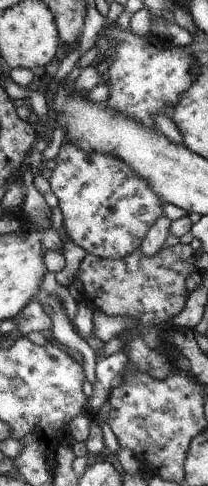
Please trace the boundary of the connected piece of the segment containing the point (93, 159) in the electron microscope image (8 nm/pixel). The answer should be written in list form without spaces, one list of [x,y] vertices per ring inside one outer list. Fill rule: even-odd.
[[[69,141],[61,144],[54,160],[57,166],[48,179],[49,185],[51,192],[58,199],[58,206],[63,215],[62,225],[67,235],[71,237],[71,241],[83,247],[88,254],[109,259],[123,259],[137,247],[140,248],[143,238],[155,223],[155,219],[164,215],[161,209],[163,201],[151,191],[149,183],[143,177],[135,175],[135,171],[131,171],[131,167],[127,167],[127,163],[123,163],[119,157],[111,153],[83,151],[83,148],[75,147]]]

